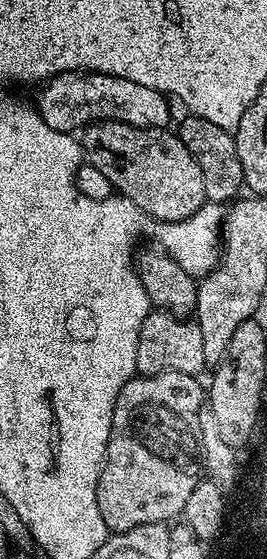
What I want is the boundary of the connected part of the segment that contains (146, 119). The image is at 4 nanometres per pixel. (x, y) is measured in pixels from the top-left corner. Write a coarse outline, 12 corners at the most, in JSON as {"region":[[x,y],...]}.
{"region":[[62,72],[41,118],[75,134],[98,120],[167,128],[162,91],[139,78]]}

